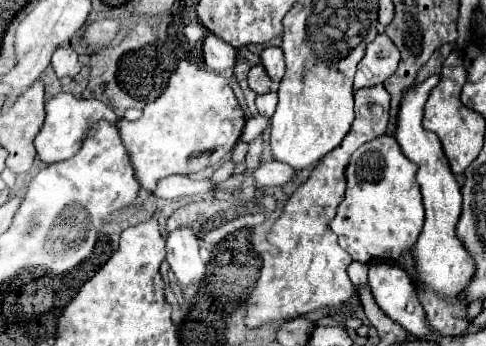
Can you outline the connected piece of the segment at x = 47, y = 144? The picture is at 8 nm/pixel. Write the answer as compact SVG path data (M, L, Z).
M59 92L53 98L49 98L45 102L45 112L47 112L45 124L33 140L33 144L37 148L37 158L45 164L61 162L61 160L67 160L67 158L75 156L79 152L91 124L95 124L97 120L109 120L111 124L117 122L115 112L109 106L105 106L103 102L99 102L95 98L91 98L91 100L75 98L73 94L67 94L67 92Z

